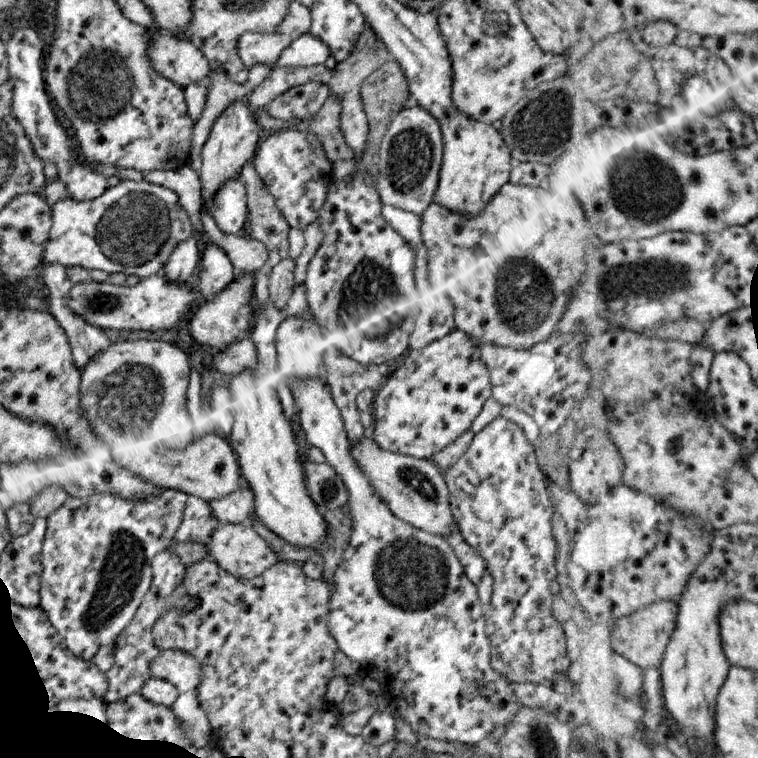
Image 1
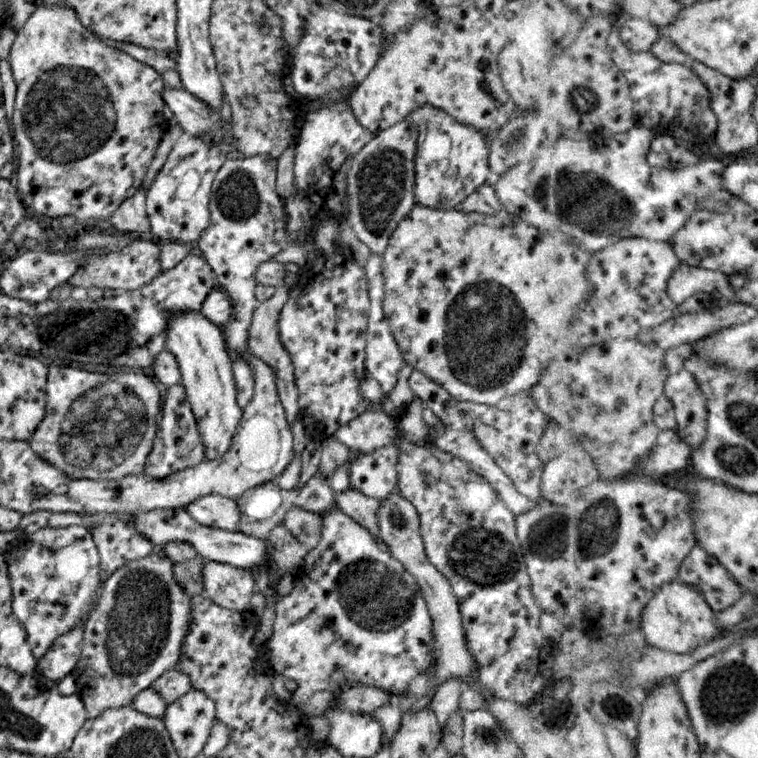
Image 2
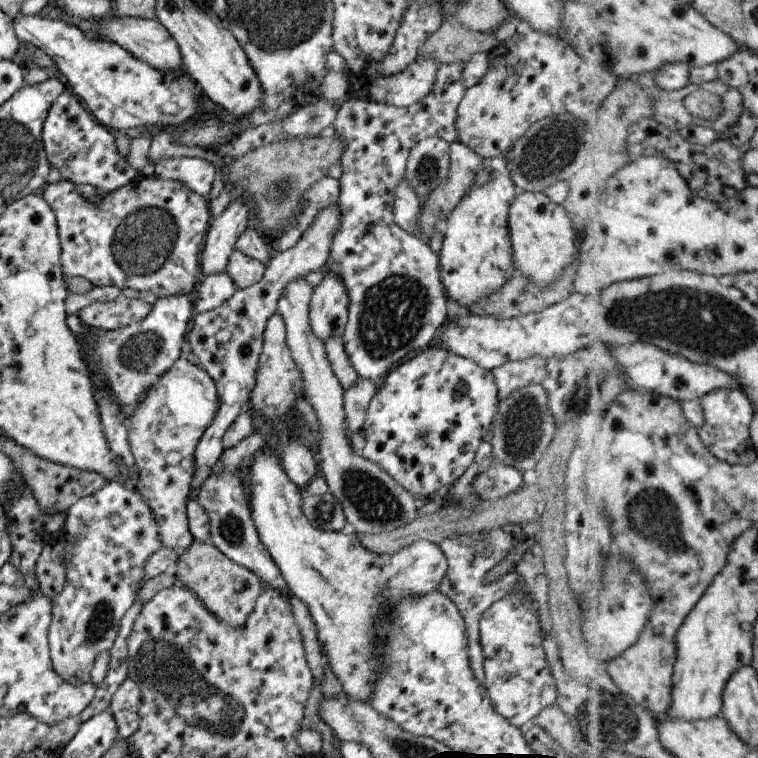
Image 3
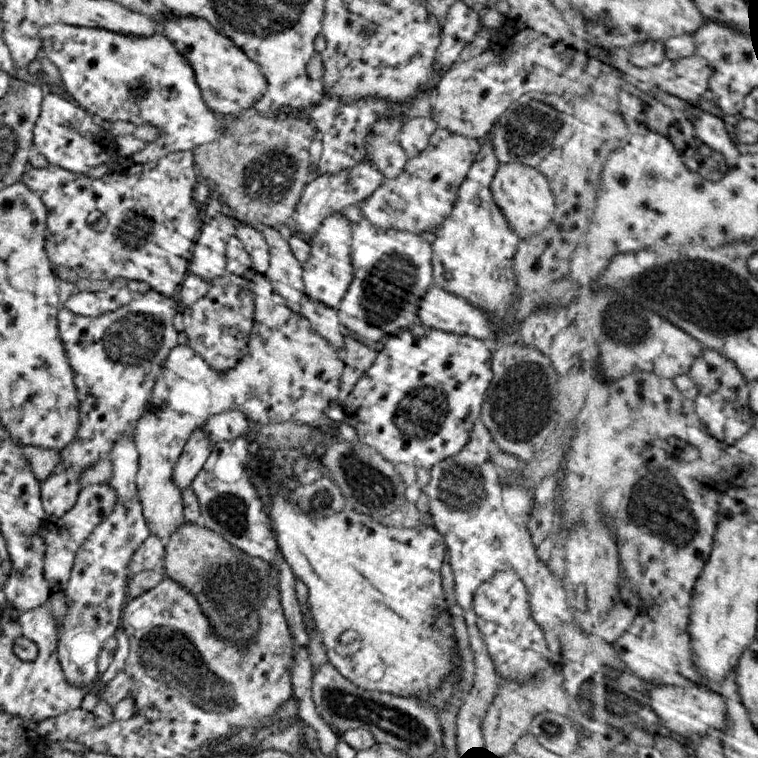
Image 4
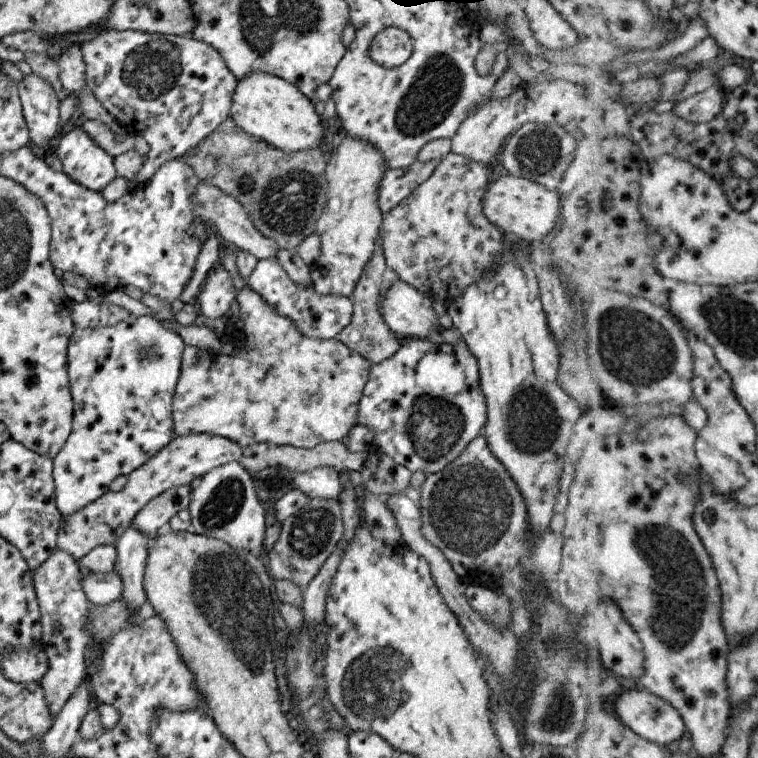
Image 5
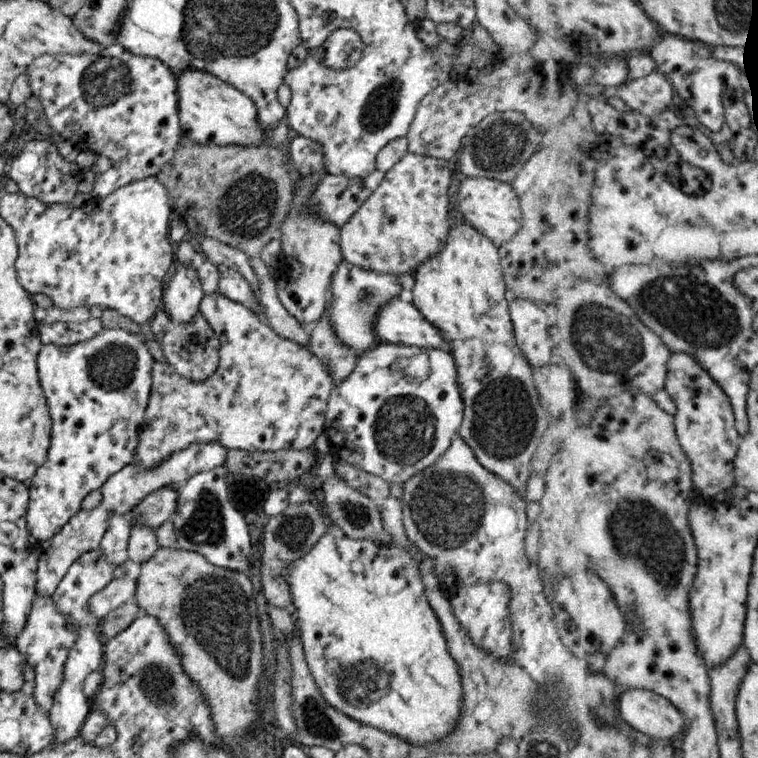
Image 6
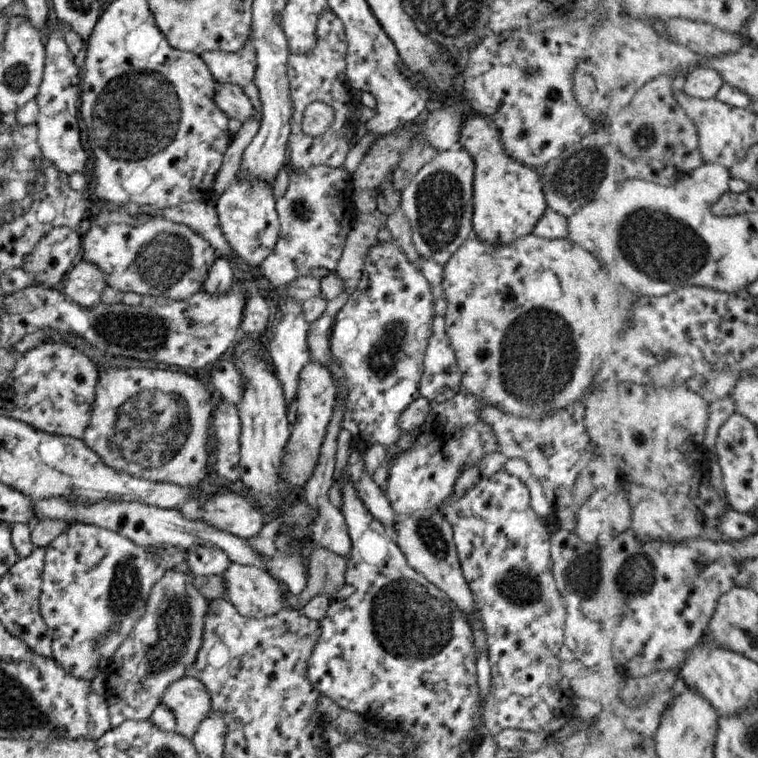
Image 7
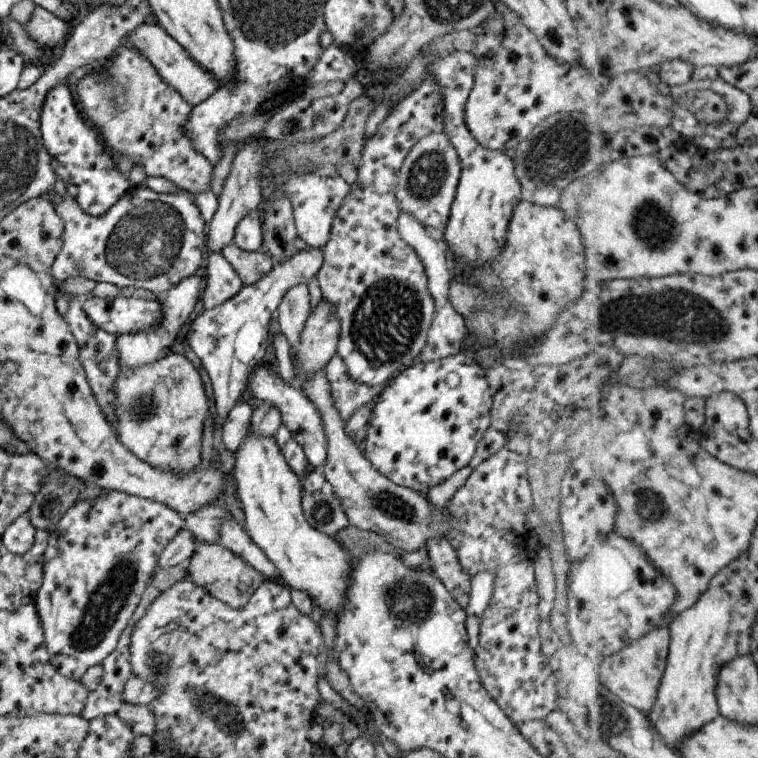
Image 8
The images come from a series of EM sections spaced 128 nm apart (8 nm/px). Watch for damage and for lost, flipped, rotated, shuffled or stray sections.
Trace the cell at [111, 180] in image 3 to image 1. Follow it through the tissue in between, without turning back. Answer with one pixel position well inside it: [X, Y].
[31, 107]

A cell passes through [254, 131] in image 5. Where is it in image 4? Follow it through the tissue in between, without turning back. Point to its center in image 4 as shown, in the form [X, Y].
[229, 82]

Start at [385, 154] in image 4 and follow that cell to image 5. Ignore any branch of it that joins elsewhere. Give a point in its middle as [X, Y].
[400, 109]

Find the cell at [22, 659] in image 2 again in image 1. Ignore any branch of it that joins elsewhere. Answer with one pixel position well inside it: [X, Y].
[18, 576]

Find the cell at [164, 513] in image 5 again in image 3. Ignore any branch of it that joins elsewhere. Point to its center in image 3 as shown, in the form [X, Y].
[233, 366]

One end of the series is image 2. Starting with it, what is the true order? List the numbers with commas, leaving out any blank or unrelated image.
2, 7, 1, 8, 3, 4, 6, 5

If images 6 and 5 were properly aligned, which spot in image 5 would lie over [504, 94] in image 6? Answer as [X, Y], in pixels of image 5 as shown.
[547, 100]

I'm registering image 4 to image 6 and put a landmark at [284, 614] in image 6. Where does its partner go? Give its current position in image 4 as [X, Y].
[300, 590]

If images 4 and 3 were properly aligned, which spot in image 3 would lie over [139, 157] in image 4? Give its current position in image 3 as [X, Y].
[151, 169]

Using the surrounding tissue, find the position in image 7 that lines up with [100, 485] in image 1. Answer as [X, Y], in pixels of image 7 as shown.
[108, 518]

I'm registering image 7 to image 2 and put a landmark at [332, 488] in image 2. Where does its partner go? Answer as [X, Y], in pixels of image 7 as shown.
[372, 506]

